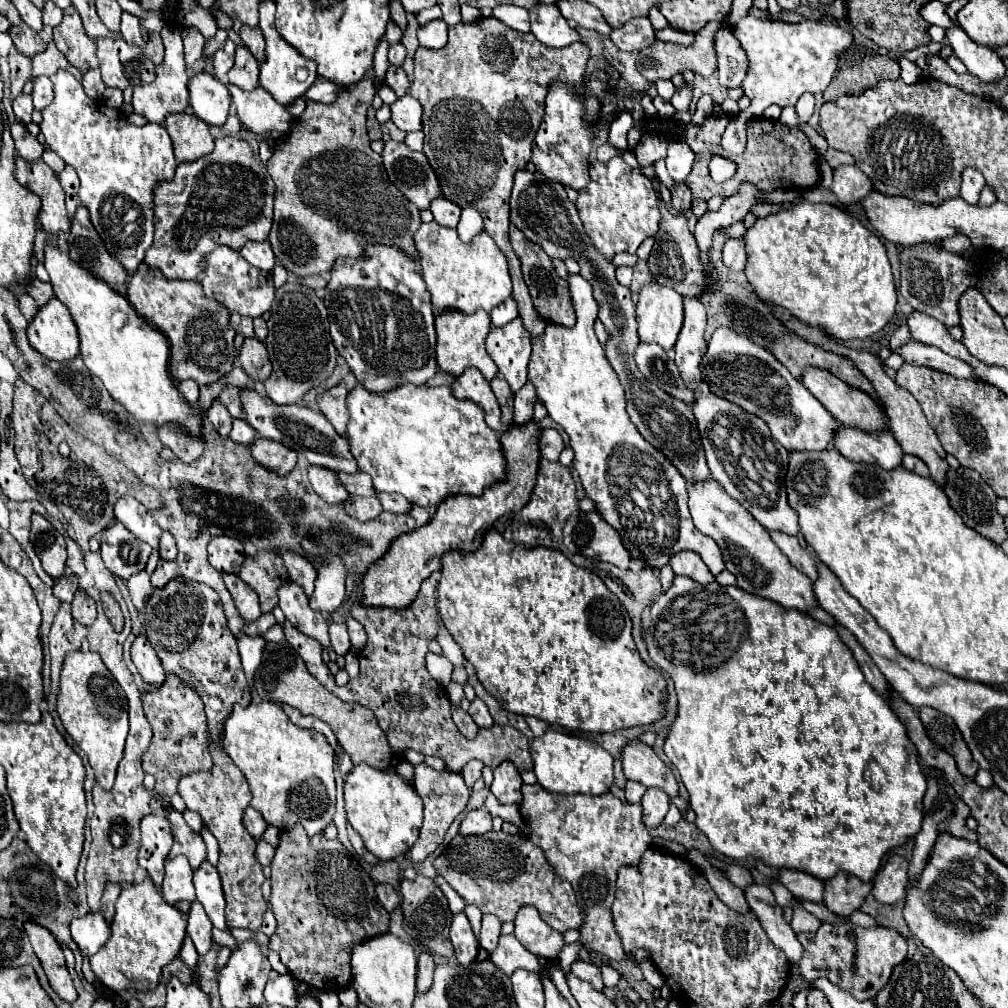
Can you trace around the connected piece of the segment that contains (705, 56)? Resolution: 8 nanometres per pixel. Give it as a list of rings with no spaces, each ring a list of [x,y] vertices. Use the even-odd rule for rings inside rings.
[[[708,22],[698,34],[696,34],[696,40],[692,46],[680,46],[680,44],[672,44],[672,42],[660,42],[656,40],[652,46],[640,50],[638,58],[636,58],[636,68],[638,72],[648,78],[650,82],[656,82],[656,80],[662,80],[662,78],[672,78],[674,74],[682,72],[682,70],[692,70],[692,72],[698,72],[702,76],[710,76],[716,72],[716,52],[712,48],[712,40],[714,40],[714,34],[716,30],[720,28],[720,22]]]

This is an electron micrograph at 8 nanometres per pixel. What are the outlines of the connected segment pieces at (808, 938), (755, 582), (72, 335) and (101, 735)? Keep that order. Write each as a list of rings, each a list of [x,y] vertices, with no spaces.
[[[852,922],[822,924],[818,932],[796,934],[804,954],[800,960],[800,972],[806,980],[828,978],[842,990],[848,990],[856,1000],[870,1000],[888,984],[892,970],[906,958],[906,940],[892,928],[862,928]]]
[[[708,478],[704,482],[688,482],[688,494],[694,526],[702,534],[714,538],[714,542],[720,546],[726,570],[736,576],[738,588],[748,590],[754,596],[774,600],[784,608],[798,608],[802,612],[808,612],[810,608],[818,606],[812,582],[790,564],[790,560],[770,538],[768,530],[760,526],[760,522],[756,522],[756,518],[748,510],[744,510],[740,502],[726,494],[714,478]]]
[[[58,298],[38,308],[36,316],[28,324],[30,344],[50,360],[70,360],[78,356],[80,338],[76,326]]]
[[[82,650],[66,654],[60,678],[58,716],[72,740],[86,752],[96,774],[96,782],[104,790],[110,790],[128,734],[128,702],[116,678],[106,670],[100,654]]]

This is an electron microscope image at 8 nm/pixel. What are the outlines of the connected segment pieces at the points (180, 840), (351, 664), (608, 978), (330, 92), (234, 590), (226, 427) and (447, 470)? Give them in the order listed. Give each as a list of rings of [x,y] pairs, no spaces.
[[[174,808],[168,810],[168,820],[170,820],[172,832],[174,832],[174,844],[172,844],[170,856],[184,854],[190,860],[190,866],[194,870],[198,870],[200,864],[206,860],[206,844],[204,844],[202,836],[198,832],[192,832],[188,828],[188,824],[184,822],[182,814],[176,812]]]
[[[349,651],[345,656],[345,670],[351,678],[358,677],[359,674],[359,660],[357,654]]]
[[[600,966],[600,970],[602,970],[604,986],[606,988],[614,988],[618,984],[618,980],[620,980],[620,974],[614,968],[610,968],[610,966]]]
[[[316,80],[310,90],[304,94],[304,100],[314,100],[314,102],[326,102],[330,104],[332,100],[336,100],[336,92],[340,90],[342,86],[332,86],[330,82],[320,82]]]
[[[224,574],[224,584],[228,588],[228,592],[232,594],[232,600],[234,600],[234,606],[238,610],[238,614],[246,620],[246,622],[254,622],[260,618],[260,604],[258,604],[258,598],[256,598],[256,592],[240,582],[240,578],[234,574]]]
[[[214,402],[214,406],[210,406],[206,418],[214,426],[214,430],[220,434],[220,438],[228,438],[228,434],[232,430],[232,418],[230,418],[228,410],[224,410],[224,406],[220,406],[220,402]]]
[[[356,384],[346,396],[346,408],[350,414],[346,438],[352,456],[356,458],[358,468],[372,478],[378,492],[398,492],[412,504],[432,510],[446,496],[480,496],[484,486],[502,482],[506,478],[506,462],[500,450],[498,434],[484,426],[484,416],[480,410],[476,410],[476,406],[472,406],[472,402],[452,398],[452,390],[448,386],[404,384],[396,390],[374,394]]]

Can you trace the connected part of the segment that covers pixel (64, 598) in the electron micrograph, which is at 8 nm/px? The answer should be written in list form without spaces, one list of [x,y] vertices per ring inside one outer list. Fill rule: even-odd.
[[[64,574],[54,582],[54,594],[60,602],[72,602],[74,592],[78,590],[78,578],[74,574]]]

